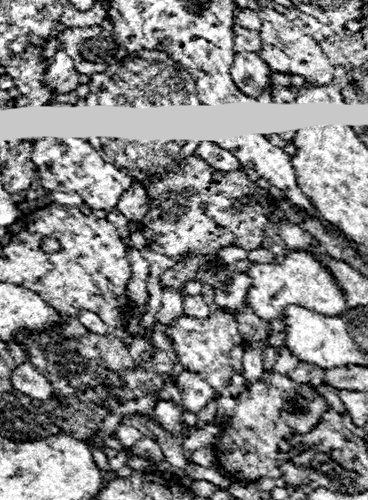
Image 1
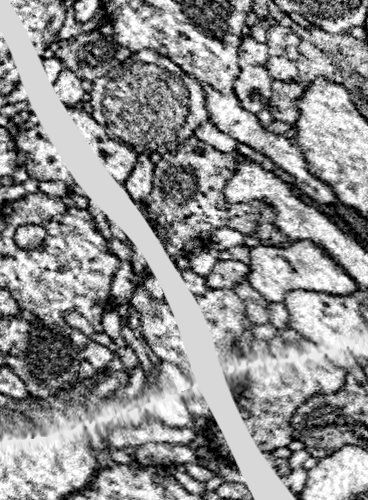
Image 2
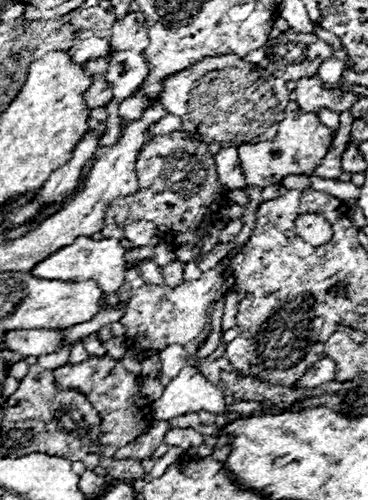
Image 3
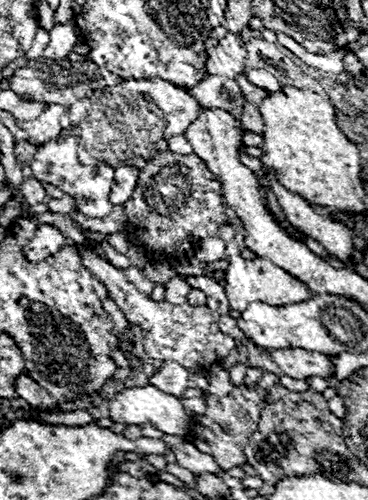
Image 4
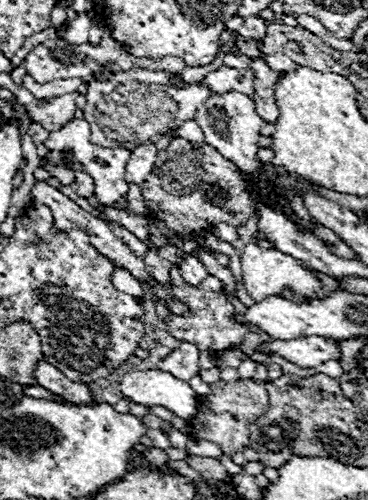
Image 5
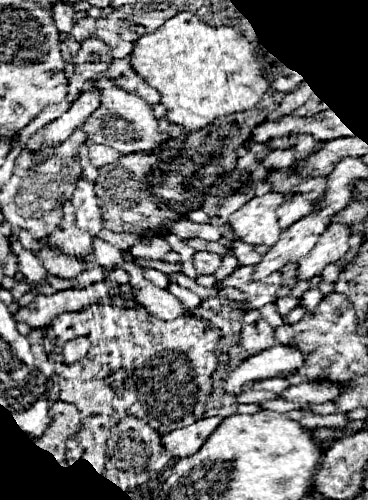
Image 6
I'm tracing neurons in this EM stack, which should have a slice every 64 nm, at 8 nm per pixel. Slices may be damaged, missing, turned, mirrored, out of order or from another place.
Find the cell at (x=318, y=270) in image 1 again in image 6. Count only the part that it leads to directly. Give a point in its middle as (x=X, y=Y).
(x=256, y=220)

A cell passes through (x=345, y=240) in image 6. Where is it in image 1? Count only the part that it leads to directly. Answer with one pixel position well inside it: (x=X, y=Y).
(x=362, y=380)

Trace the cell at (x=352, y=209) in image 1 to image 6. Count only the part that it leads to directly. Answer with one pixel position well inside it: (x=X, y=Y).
(x=196, y=72)

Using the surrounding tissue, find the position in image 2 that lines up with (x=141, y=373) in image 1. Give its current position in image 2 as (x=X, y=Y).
(x=120, y=365)

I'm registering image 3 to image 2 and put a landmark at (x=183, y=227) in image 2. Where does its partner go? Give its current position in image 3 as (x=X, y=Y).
(x=180, y=221)

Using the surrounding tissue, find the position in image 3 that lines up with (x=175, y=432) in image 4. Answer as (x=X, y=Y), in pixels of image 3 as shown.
(x=166, y=414)

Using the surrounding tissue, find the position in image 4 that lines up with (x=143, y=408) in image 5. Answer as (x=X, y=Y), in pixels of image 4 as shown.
(x=129, y=421)

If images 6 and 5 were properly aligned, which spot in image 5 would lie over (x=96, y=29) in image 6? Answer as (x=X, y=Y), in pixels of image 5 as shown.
(x=268, y=27)

